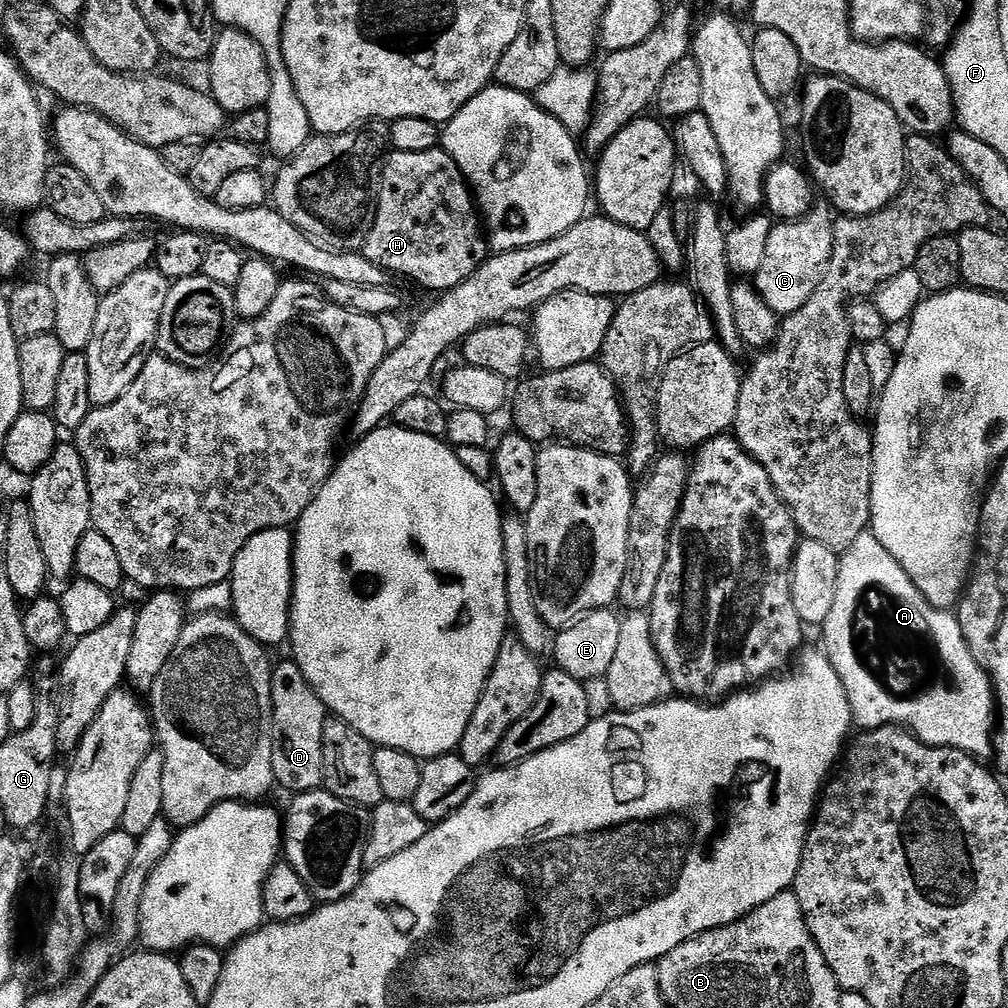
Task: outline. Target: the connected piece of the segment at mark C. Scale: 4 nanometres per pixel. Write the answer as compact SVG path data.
M813 203L812 208L802 218L786 220L773 227L770 239L766 242L766 254L762 254L762 266L758 266L754 277L756 289L762 294L766 306L781 317L798 311L818 290L818 282L826 274L830 262L834 234L832 225L834 212L827 203Z

